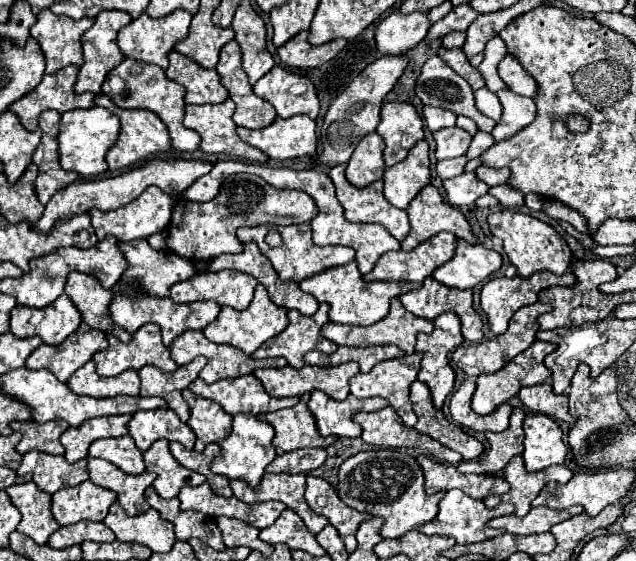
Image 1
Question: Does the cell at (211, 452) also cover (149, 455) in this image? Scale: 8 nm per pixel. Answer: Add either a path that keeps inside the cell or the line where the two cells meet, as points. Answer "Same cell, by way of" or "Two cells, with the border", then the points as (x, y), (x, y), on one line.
Two cells, with the border (170, 444), (173, 457), (183, 467), (207, 476)

